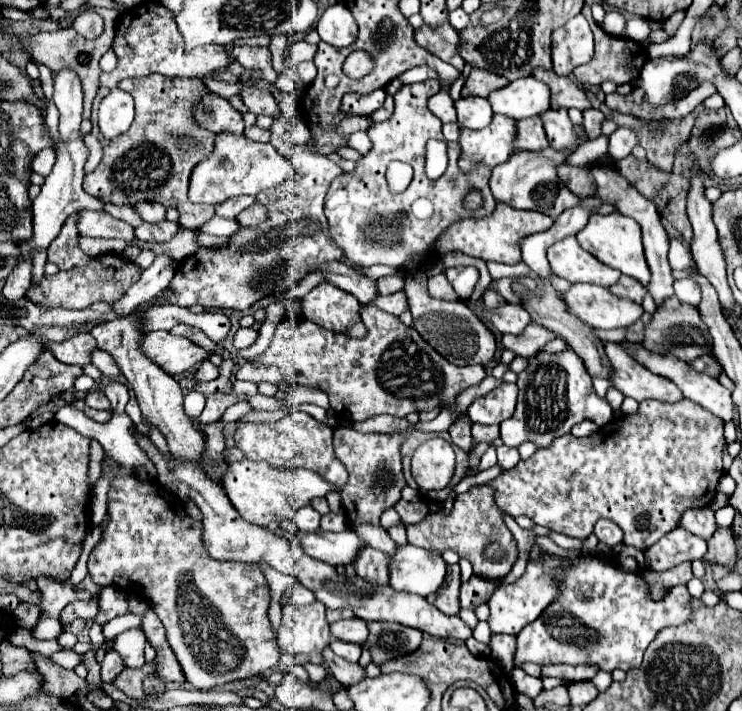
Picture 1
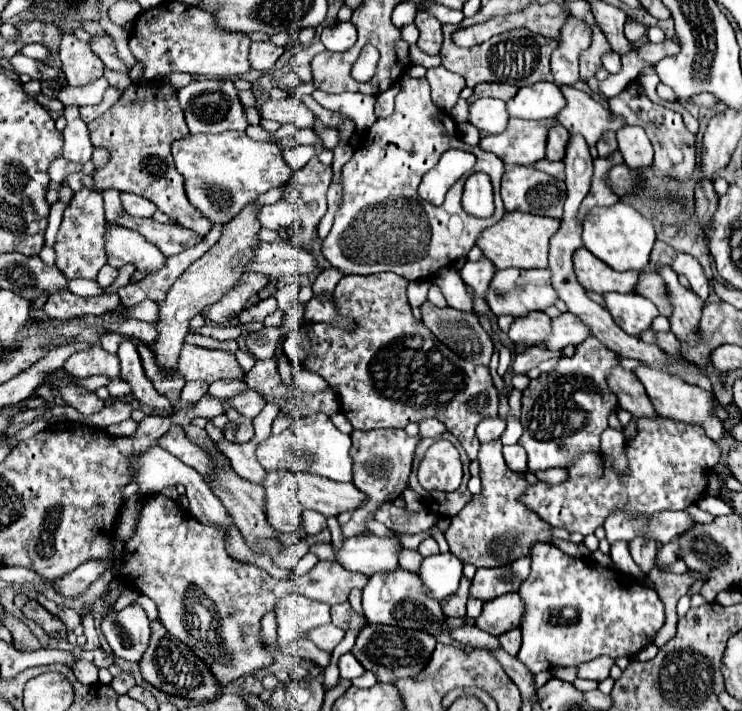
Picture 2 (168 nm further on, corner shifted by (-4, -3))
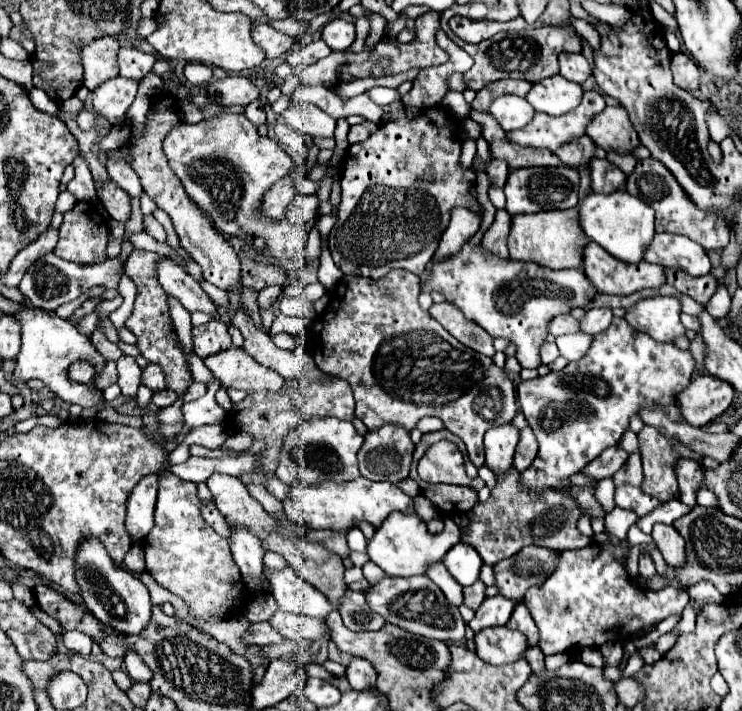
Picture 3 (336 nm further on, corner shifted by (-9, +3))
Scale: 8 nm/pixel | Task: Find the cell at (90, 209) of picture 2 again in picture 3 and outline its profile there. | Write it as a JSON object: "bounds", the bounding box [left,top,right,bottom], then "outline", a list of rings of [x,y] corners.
{"bounds":[54,202,108,264],"outline":[[[76,202],[76,206],[64,214],[54,254],[70,262],[96,264],[106,260],[106,242],[108,222],[90,202]]]}

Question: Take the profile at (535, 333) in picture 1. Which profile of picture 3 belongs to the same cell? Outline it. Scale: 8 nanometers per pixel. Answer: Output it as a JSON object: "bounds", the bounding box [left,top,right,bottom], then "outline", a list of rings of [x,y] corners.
{"bounds":[580,308,612,334],"outline":[[[592,308],[586,312],[584,320],[580,320],[580,330],[586,334],[600,334],[604,332],[612,322],[612,310],[610,308]]]}

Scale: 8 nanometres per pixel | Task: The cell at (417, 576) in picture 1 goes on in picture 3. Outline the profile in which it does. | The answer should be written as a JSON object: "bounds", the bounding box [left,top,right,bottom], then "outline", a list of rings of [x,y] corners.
{"bounds":[444,542,484,586],"outline":[[[464,542],[450,548],[450,552],[444,556],[444,566],[462,586],[472,586],[480,578],[482,564],[484,562],[480,554],[470,544]]]}

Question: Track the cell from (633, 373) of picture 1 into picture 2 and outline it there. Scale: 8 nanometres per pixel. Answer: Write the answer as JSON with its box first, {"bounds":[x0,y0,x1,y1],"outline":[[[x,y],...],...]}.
{"bounds":[635,366,725,442],"outline":[[[639,366],[635,368],[635,376],[641,380],[641,384],[645,386],[645,392],[655,408],[655,412],[659,416],[667,416],[667,418],[675,418],[681,422],[689,422],[689,424],[701,424],[707,432],[707,436],[715,442],[719,442],[725,436],[725,430],[721,426],[721,422],[715,418],[713,414],[713,402],[711,402],[711,392],[699,388],[699,386],[691,386],[687,382],[683,382],[677,376],[669,376],[665,372],[659,370],[651,370],[647,366]]]}

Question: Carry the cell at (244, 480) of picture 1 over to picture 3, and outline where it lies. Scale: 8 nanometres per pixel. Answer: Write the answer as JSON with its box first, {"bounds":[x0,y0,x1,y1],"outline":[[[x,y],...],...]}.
{"bounds":[284,476,412,532],"outline":[[[364,476],[352,482],[344,482],[344,484],[336,484],[336,482],[322,482],[320,486],[298,484],[290,488],[288,498],[284,500],[284,510],[288,518],[292,518],[294,522],[302,522],[310,530],[328,528],[328,530],[338,530],[338,532],[350,530],[358,522],[368,522],[374,528],[378,528],[392,512],[396,510],[406,512],[410,508],[412,508],[412,498],[406,496],[396,484],[372,482]]]}

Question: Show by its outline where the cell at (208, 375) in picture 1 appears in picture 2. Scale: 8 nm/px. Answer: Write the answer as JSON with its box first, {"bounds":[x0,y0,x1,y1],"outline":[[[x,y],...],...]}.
{"bounds":[181,380,209,404],"outline":[[[203,380],[187,382],[181,390],[181,400],[187,404],[195,404],[203,394],[207,394],[207,388],[209,388],[209,384],[205,384]]]}

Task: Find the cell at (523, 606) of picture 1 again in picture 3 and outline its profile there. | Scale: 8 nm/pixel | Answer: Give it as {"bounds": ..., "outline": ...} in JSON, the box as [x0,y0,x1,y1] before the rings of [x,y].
{"bounds":[468,594,516,632],"outline":[[[502,594],[486,598],[482,606],[476,610],[476,616],[468,622],[474,632],[480,632],[488,626],[504,626],[510,620],[510,612],[514,610],[516,602],[510,598],[502,598]]]}

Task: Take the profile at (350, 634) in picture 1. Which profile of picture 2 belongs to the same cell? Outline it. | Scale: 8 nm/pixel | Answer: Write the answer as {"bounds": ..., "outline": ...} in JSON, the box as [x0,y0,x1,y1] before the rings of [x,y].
{"bounds":[307,624,345,652],"outline":[[[325,624],[325,626],[319,626],[313,632],[309,632],[307,638],[311,642],[315,642],[319,648],[331,652],[343,640],[343,636],[345,636],[345,632],[341,628],[333,626],[333,624]]]}

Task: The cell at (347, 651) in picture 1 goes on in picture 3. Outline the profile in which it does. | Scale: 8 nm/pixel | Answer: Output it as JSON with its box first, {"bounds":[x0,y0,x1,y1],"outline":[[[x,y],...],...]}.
{"bounds":[346,658,378,690],"outline":[[[354,658],[352,664],[348,666],[346,678],[354,690],[366,690],[376,684],[378,672],[374,670],[374,666],[370,662],[366,662],[362,658]]]}

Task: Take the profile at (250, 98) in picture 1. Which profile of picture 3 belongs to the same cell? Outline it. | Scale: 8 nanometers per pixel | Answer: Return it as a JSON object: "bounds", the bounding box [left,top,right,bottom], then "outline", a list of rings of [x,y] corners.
{"bounds":[282,102,336,138],"outline":[[[300,102],[288,110],[282,112],[286,124],[302,134],[308,136],[320,136],[320,138],[334,138],[336,130],[336,120],[322,112],[318,106]]]}

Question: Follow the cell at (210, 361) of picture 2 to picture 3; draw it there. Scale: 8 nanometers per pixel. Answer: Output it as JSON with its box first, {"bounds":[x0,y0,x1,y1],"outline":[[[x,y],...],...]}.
{"bounds":[204,348,286,394],"outline":[[[230,348],[226,352],[208,356],[204,364],[222,382],[222,386],[244,390],[246,394],[254,394],[258,390],[280,392],[286,386],[284,378],[254,362],[254,358],[250,358],[242,348]]]}

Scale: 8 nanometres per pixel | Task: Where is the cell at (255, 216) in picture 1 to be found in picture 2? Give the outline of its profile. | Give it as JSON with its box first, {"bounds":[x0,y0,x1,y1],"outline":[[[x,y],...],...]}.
{"bounds":[257,202,297,231],"outline":[[[277,202],[273,206],[263,206],[261,212],[257,214],[259,222],[263,228],[269,228],[269,230],[282,231],[283,228],[289,228],[289,226],[295,226],[297,223],[297,216],[295,216],[295,206],[293,204],[287,204],[287,202]]]}

